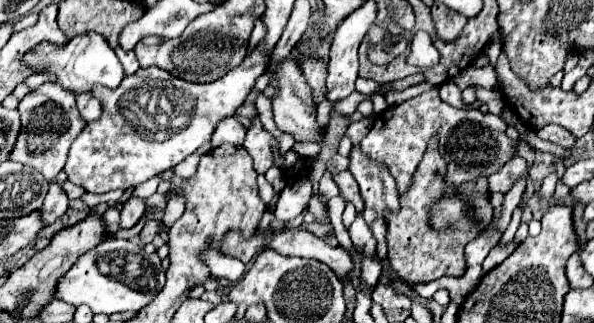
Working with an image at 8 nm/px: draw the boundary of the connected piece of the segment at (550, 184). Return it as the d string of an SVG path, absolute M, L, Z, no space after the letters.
M556 171L548 175L542 182L541 190L538 192L542 201L549 201L553 196L556 188L556 183L559 180L559 175Z

